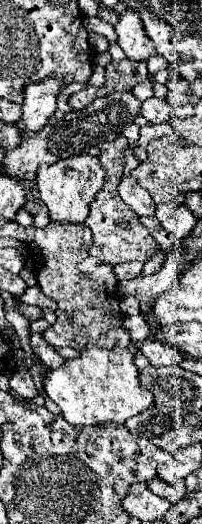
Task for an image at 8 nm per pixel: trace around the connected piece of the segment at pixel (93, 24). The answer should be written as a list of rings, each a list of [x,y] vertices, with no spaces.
[[[97,17],[88,18],[85,28],[89,33],[93,31],[96,34],[105,36],[105,38],[108,39],[109,44],[117,41],[117,34],[114,27]]]

